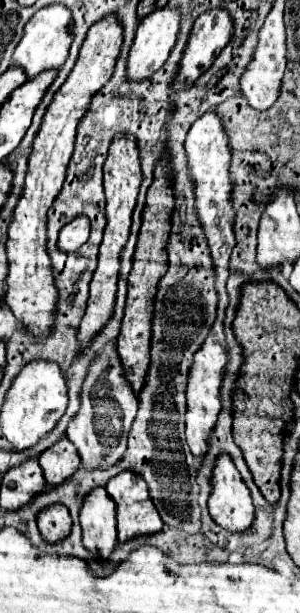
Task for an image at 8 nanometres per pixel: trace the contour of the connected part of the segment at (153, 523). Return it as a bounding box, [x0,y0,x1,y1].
[106,471,164,543]

